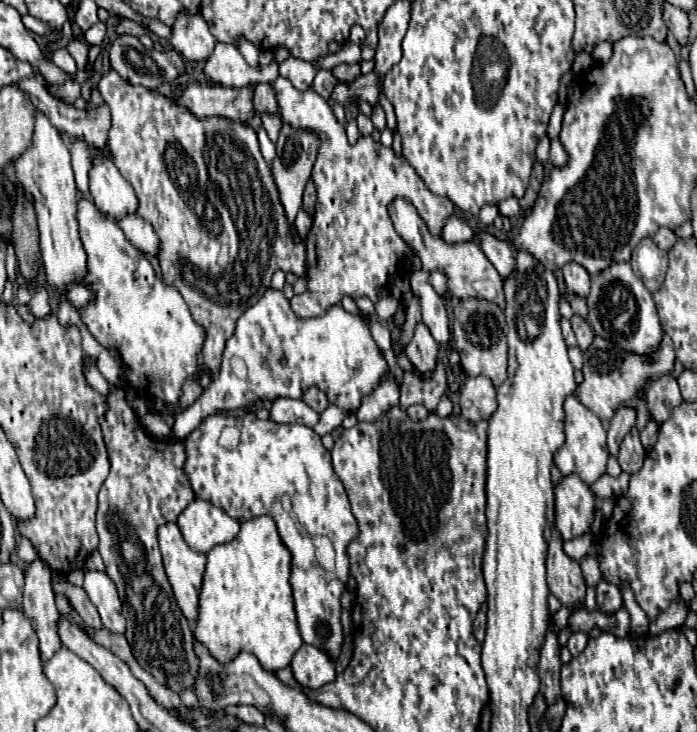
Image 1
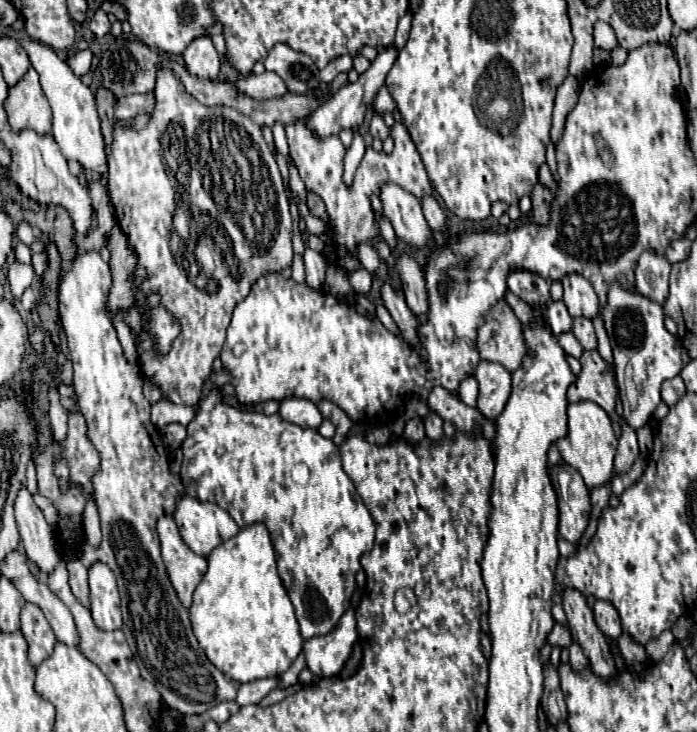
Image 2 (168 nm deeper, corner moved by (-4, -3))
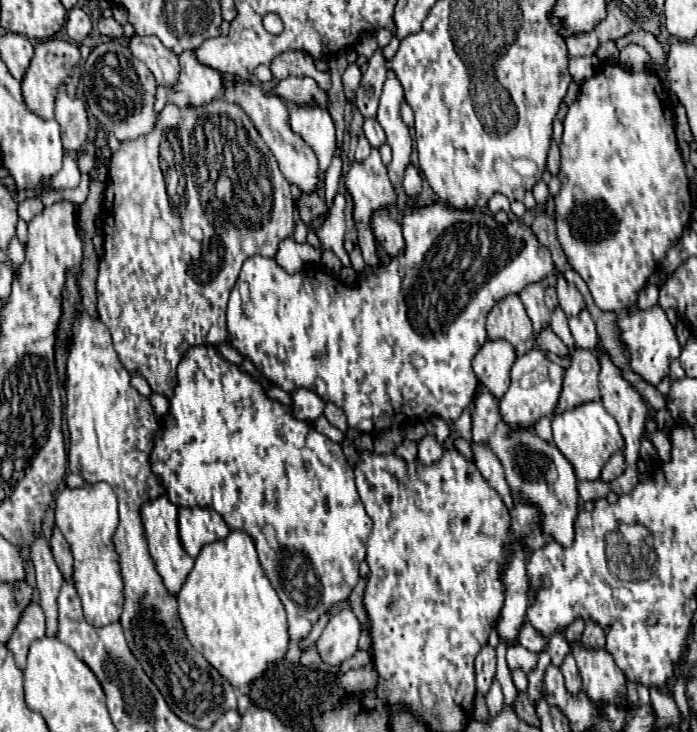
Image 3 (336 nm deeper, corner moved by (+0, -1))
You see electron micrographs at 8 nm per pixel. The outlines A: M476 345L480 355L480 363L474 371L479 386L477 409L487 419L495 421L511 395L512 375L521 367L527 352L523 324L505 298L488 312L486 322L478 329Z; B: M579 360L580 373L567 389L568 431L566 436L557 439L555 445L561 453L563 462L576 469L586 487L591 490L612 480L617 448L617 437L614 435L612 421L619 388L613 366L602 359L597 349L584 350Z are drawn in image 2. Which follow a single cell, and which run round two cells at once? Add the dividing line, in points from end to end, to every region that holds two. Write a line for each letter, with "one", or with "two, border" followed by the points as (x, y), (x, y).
A: two, border (480, 360), (501, 362), (512, 373)
B: two, border (569, 403), (579, 400), (593, 400), (612, 417)

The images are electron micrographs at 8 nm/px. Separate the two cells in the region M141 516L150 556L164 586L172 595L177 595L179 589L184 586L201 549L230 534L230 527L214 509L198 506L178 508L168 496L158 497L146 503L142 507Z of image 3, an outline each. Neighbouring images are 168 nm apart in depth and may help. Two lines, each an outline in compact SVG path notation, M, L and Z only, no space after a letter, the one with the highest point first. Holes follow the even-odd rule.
M162 496L154 499L154 501L149 501L141 510L142 524L144 525L150 556L154 561L156 571L162 577L164 586L172 595L177 595L179 589L182 589L195 563L195 559L186 554L180 541L178 509L178 506L174 505L168 496Z
M179 507L177 518L182 547L194 559L203 547L230 534L222 515L208 507Z

